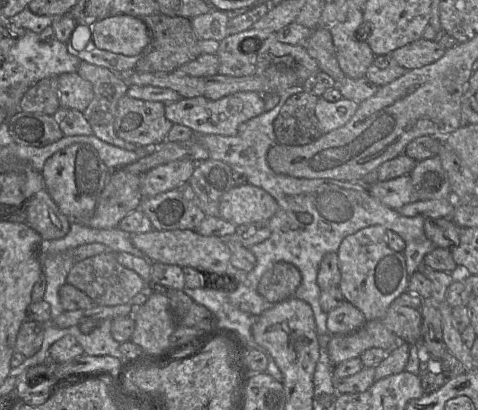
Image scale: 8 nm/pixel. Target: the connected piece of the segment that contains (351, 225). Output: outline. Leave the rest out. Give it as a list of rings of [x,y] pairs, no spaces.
[[[294,85],[291,89],[288,88],[285,90],[280,95],[279,103],[276,107],[242,123],[236,135],[196,136],[197,140],[207,148],[209,152],[209,158],[225,162],[233,170],[244,174],[249,184],[257,186],[266,191],[275,199],[279,205],[278,212],[268,221],[271,230],[270,237],[265,241],[255,244],[249,248],[249,251],[256,258],[255,267],[250,272],[244,272],[242,270],[230,270],[229,267],[229,273],[226,273],[225,278],[229,278],[232,283],[219,284],[219,289],[231,292],[229,294],[229,299],[235,307],[246,313],[260,316],[264,311],[275,305],[266,301],[259,295],[257,291],[258,283],[262,275],[266,270],[278,262],[290,262],[299,269],[302,277],[300,286],[293,293],[293,298],[303,300],[311,306],[318,335],[330,335],[330,332],[326,326],[327,313],[324,312],[320,306],[321,290],[317,283],[317,276],[323,257],[327,253],[337,253],[339,246],[345,237],[356,233],[360,229],[376,225],[383,226],[384,228],[395,232],[405,241],[406,244],[403,255],[406,259],[407,273],[409,276],[419,271],[424,263],[424,257],[433,249],[435,249],[436,246],[425,235],[424,223],[426,218],[421,216],[406,217],[401,215],[397,210],[382,204],[379,200],[374,198],[369,193],[368,187],[362,183],[339,181],[334,179],[302,179],[278,174],[271,169],[267,162],[267,152],[274,144],[277,143],[273,129],[273,122],[278,116],[281,107],[284,105],[287,99],[302,90],[302,85]]]

